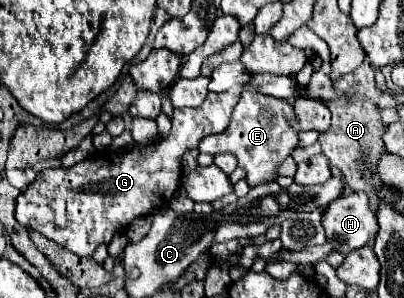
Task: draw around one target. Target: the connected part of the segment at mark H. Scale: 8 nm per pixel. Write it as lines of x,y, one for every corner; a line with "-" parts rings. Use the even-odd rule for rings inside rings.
349,193
339,201
329,203
321,223
325,227
327,241
343,255
365,245
373,245
379,229
365,193

